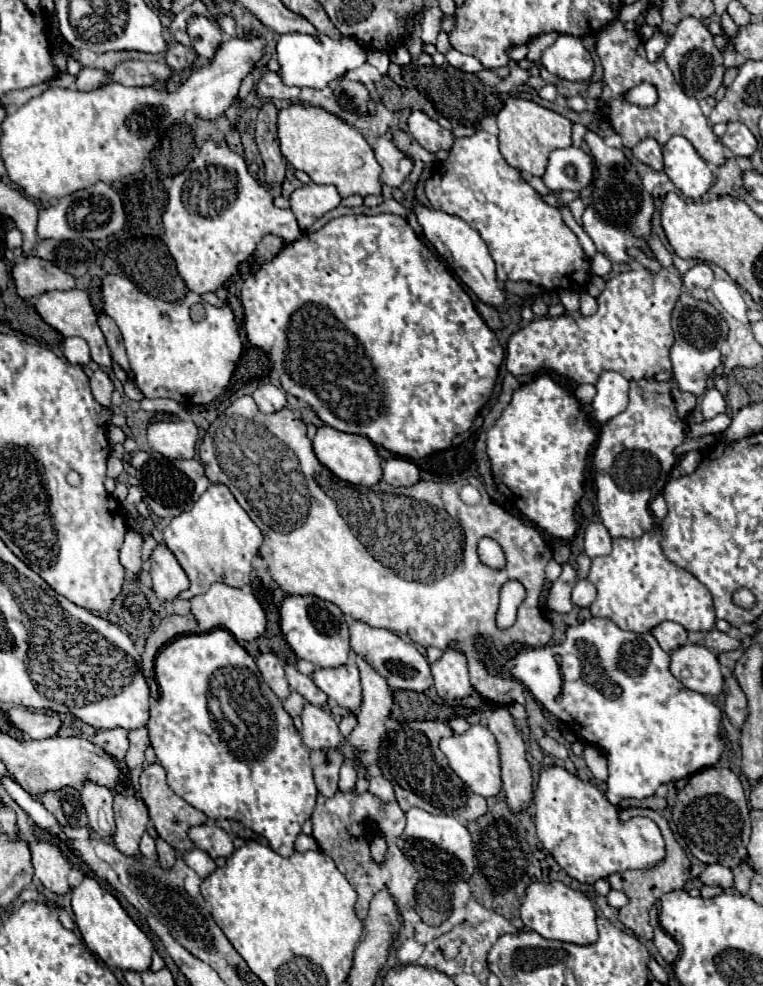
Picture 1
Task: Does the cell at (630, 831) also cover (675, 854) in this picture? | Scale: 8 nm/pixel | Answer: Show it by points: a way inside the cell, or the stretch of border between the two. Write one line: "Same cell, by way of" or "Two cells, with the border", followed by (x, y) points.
Two cells, with the border (657, 867), (666, 858), (666, 843), (664, 843), (662, 832), (660, 831), (659, 825), (656, 823)

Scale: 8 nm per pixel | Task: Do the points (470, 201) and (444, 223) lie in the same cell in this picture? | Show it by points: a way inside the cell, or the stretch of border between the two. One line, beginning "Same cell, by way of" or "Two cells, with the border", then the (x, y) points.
Two cells, with the border (426, 202), (433, 208), (444, 210), (467, 222), (471, 228), (479, 232), (491, 256)

